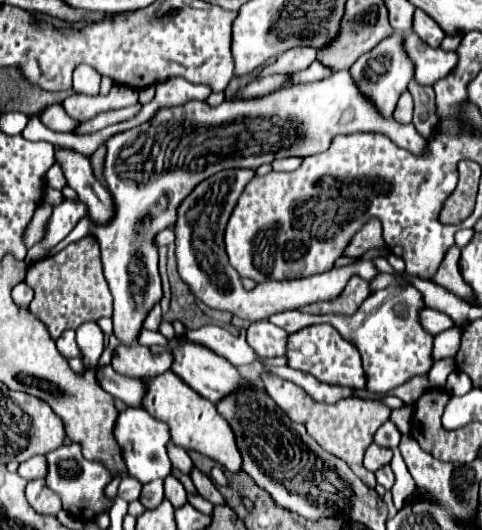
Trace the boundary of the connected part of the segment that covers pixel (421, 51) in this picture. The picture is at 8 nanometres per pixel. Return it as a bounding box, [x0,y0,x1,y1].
[402,32,458,86]

